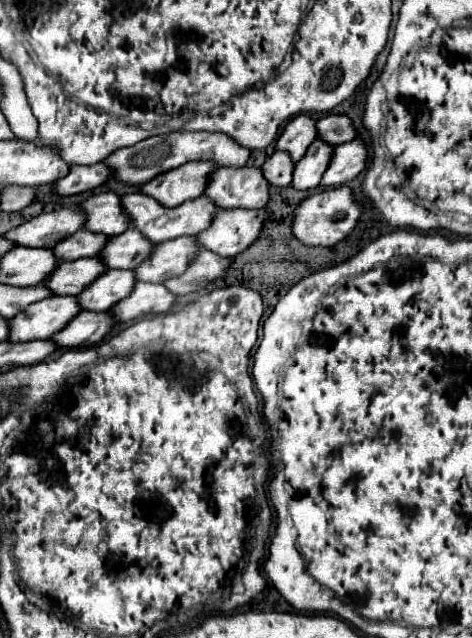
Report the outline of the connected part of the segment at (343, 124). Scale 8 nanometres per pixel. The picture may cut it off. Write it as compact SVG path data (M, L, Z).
M335 113L321 117L317 121L317 131L319 137L331 145L341 145L357 137L357 129L353 127L353 121L347 115L335 115Z

